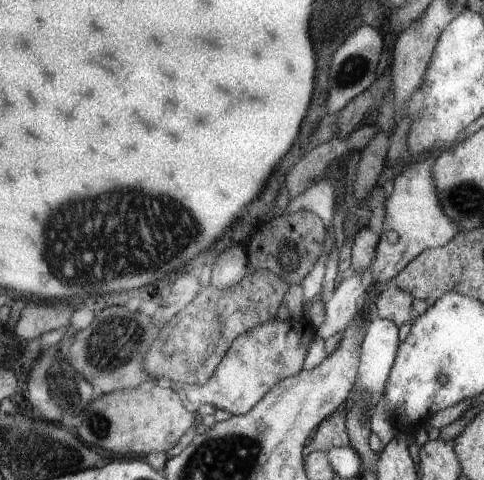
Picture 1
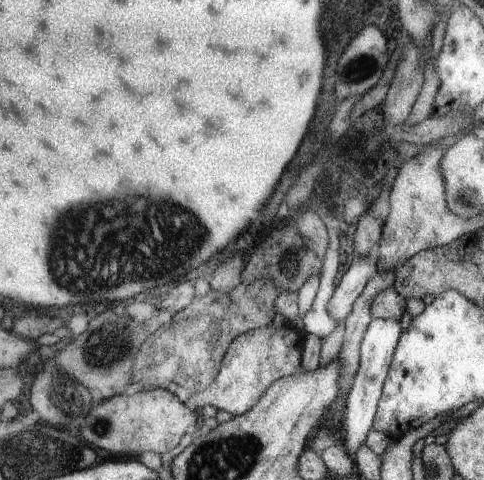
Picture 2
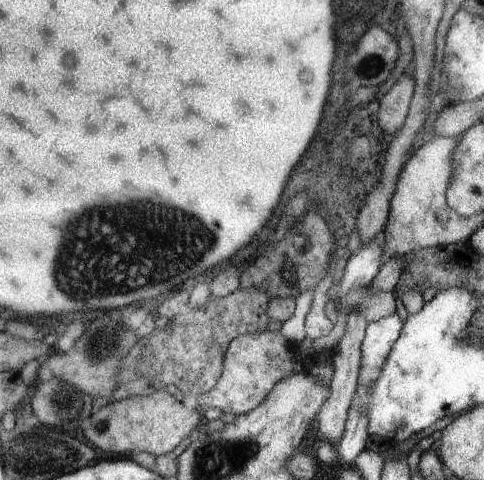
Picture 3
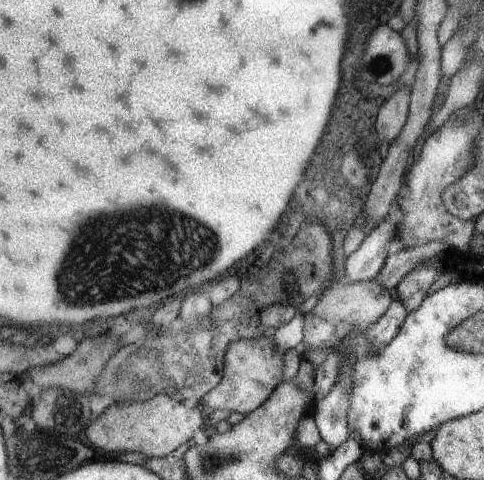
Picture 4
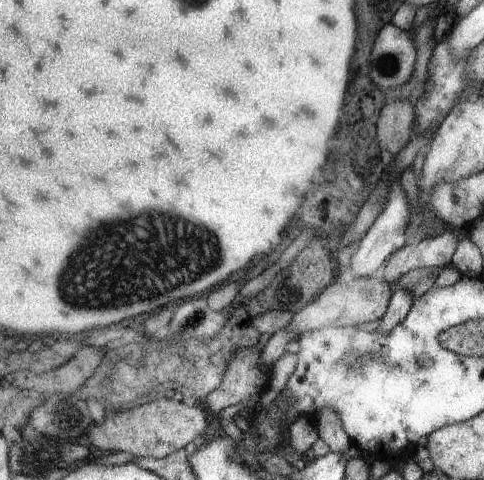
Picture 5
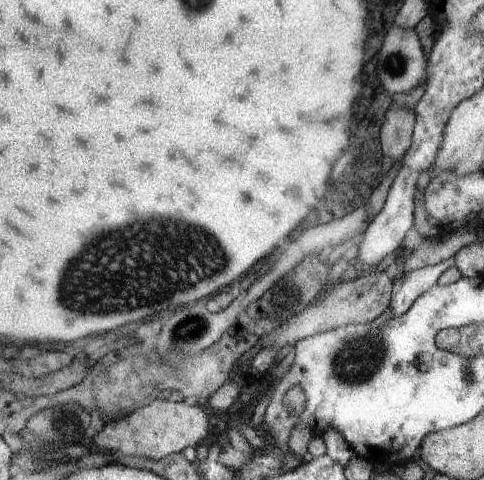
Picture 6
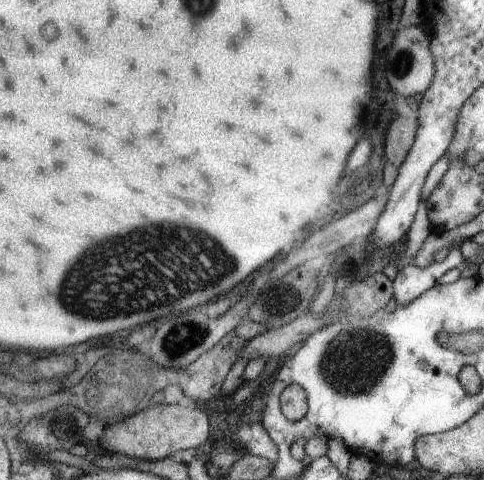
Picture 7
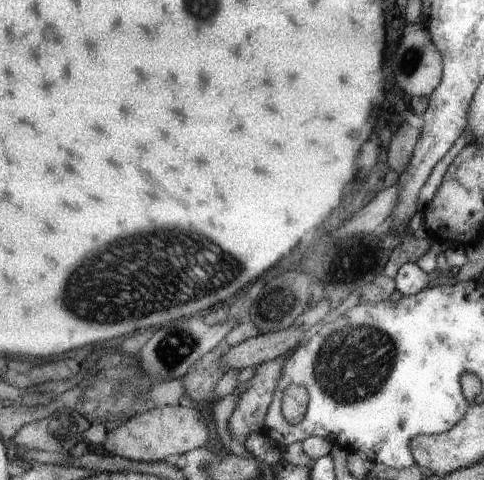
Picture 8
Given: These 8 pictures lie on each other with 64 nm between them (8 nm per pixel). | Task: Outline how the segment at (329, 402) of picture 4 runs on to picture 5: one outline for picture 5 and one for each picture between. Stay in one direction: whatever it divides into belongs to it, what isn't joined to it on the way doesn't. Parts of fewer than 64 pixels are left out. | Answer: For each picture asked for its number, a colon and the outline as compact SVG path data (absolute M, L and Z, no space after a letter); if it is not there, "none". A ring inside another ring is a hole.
5: M327 410L327 412L321 412L315 420L313 420L315 428L317 428L317 434L319 438L331 448L333 454L343 454L347 456L349 450L351 450L351 442L347 438L347 434L343 432L343 426L339 424L339 418Z

